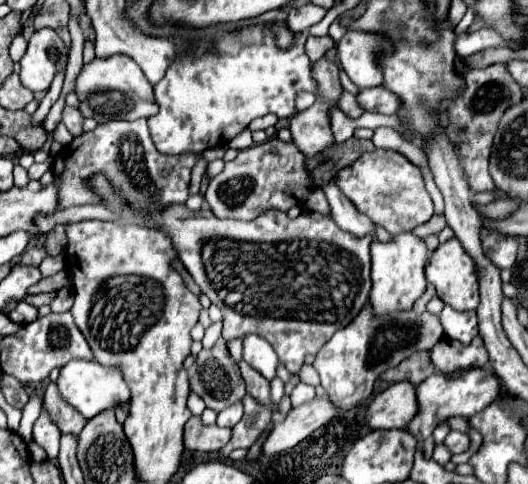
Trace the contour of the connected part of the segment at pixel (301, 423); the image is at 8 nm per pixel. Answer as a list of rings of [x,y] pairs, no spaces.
[[[328,395],[314,397],[314,401],[294,407],[282,423],[276,423],[272,433],[264,443],[264,455],[276,455],[292,449],[304,441],[312,431],[328,423],[338,413],[338,407],[328,399]]]

